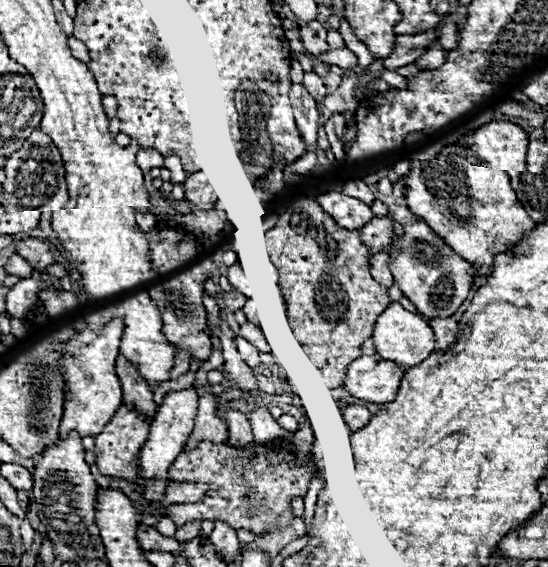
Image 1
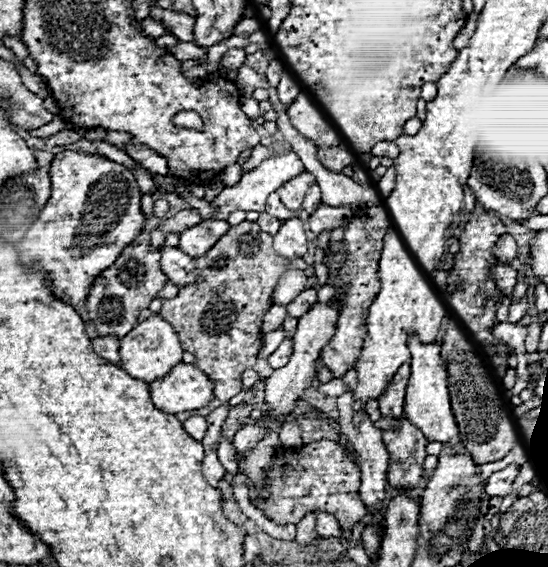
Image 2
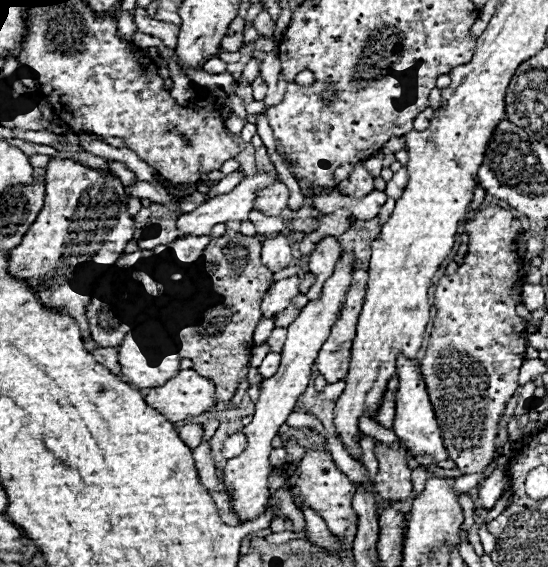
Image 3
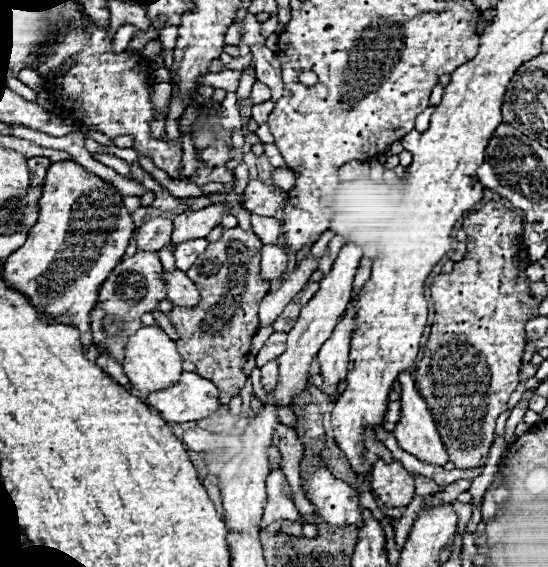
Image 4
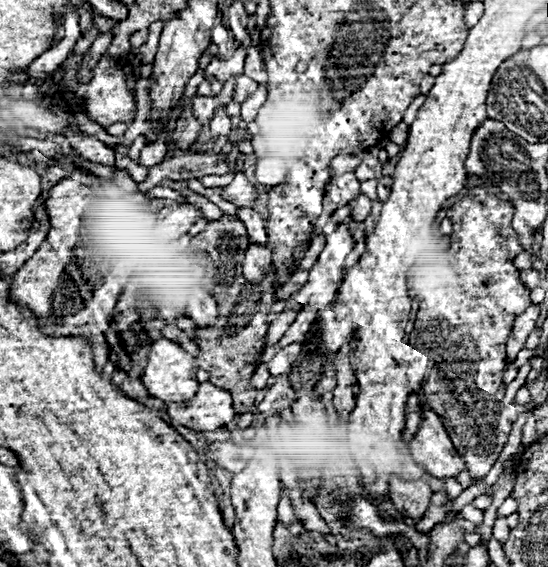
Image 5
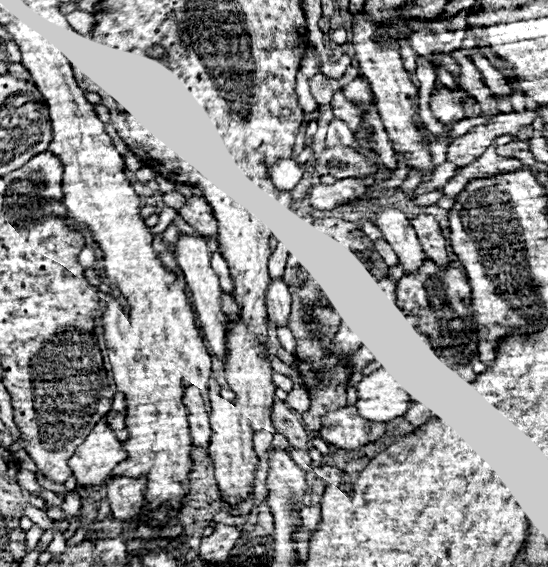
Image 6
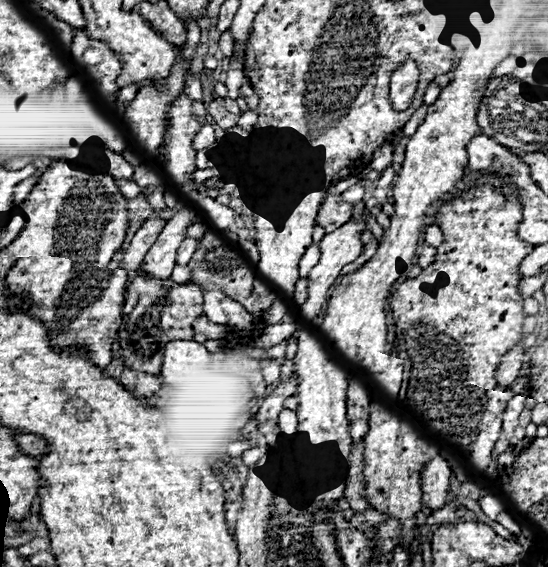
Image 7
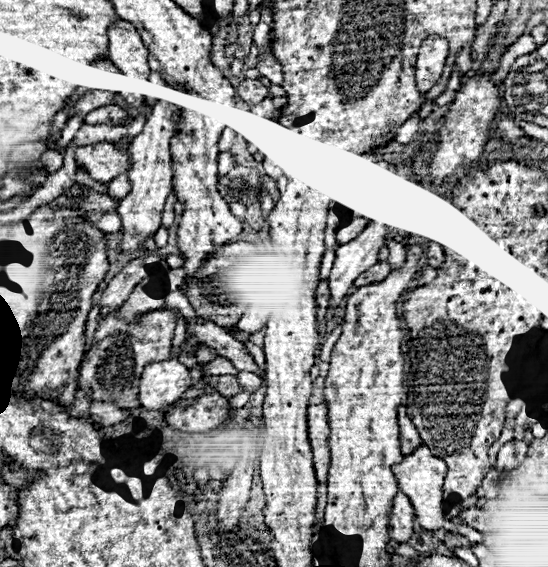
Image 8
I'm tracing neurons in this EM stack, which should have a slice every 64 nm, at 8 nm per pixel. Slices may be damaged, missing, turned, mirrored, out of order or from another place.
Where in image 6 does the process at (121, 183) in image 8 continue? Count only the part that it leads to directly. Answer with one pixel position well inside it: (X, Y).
(440, 174)

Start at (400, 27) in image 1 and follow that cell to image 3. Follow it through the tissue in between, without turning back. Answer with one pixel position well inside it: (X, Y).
(165, 8)

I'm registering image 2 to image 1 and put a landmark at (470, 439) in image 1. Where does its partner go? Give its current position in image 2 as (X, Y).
(82, 445)

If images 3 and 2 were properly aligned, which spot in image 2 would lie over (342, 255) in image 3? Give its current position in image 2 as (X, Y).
(353, 248)

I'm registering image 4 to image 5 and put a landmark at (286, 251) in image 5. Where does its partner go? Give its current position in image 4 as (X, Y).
(300, 259)

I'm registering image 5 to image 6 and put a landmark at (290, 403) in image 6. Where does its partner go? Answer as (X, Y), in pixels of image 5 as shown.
(268, 386)

